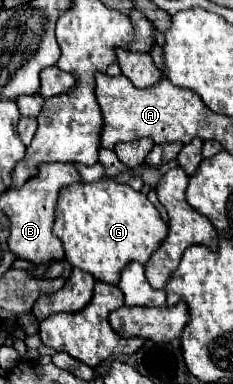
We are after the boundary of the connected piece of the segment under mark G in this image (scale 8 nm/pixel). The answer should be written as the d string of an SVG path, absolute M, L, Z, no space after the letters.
M104 176L96 182L74 182L61 189L52 232L62 240L66 250L66 260L74 268L90 272L96 280L116 284L122 268L128 262L136 260L144 264L148 256L152 256L152 252L160 246L160 242L168 234L168 226L160 218L160 212L154 208L154 204L146 198L146 194L136 192L130 184L120 184Z

